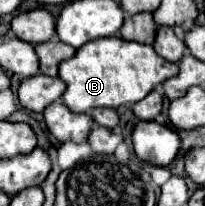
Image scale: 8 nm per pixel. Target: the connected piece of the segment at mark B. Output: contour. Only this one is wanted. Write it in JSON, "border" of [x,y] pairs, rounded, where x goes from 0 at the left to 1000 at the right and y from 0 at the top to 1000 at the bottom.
{"border":[[[566,170],[429,199],[371,248],[361,277],[302,296],[283,325],[283,374],[322,403],[302,490],[361,549],[420,549],[459,519],[566,529],[585,510],[663,500],[702,481],[761,413],[859,354],[859,306],[800,296],[780,267],[761,267],[741,218],[605,199]]]}

